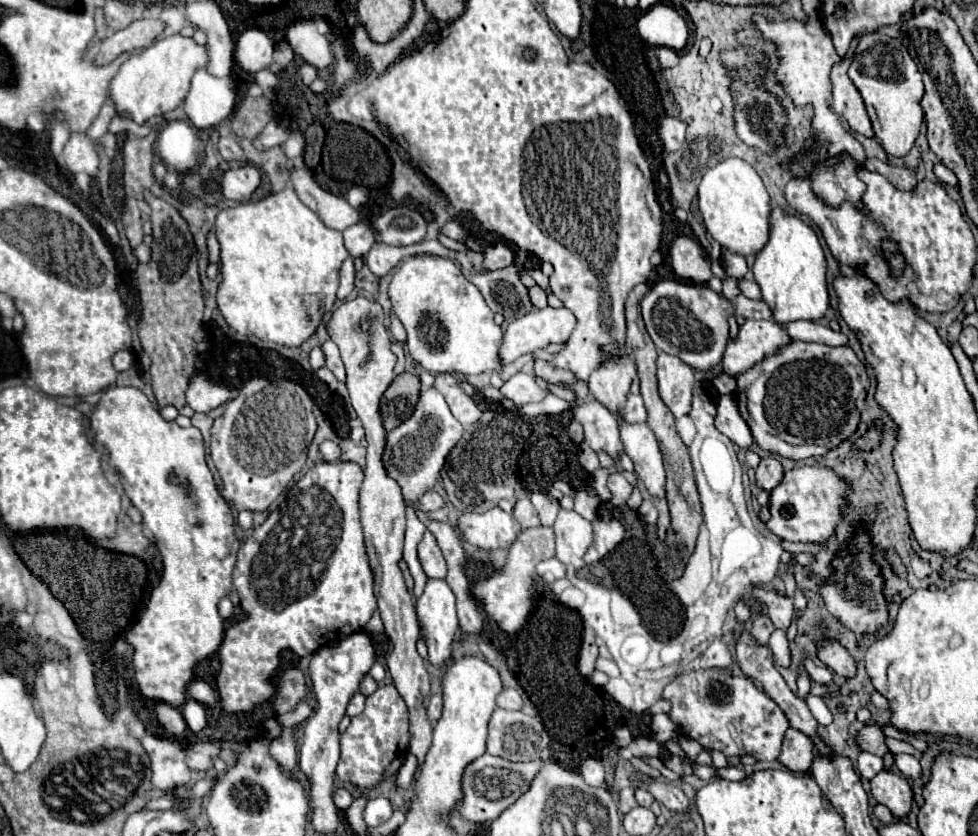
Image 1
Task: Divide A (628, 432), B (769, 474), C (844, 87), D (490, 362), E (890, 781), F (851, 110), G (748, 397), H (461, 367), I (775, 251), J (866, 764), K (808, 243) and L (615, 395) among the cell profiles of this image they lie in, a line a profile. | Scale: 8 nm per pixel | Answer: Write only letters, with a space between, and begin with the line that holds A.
A
B
C F
D H
E
G
I K
J
L

